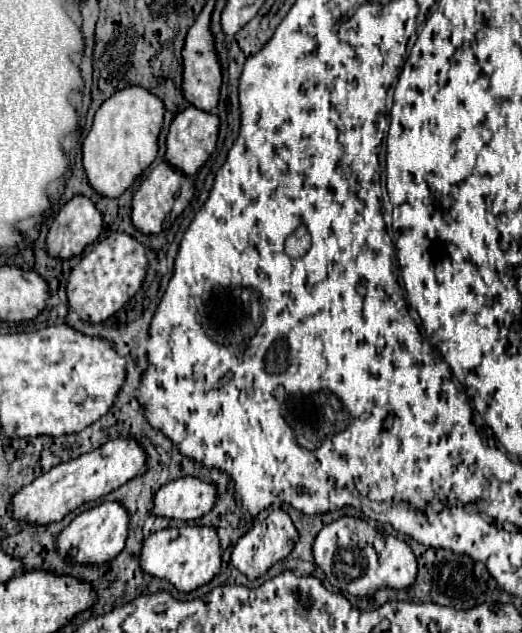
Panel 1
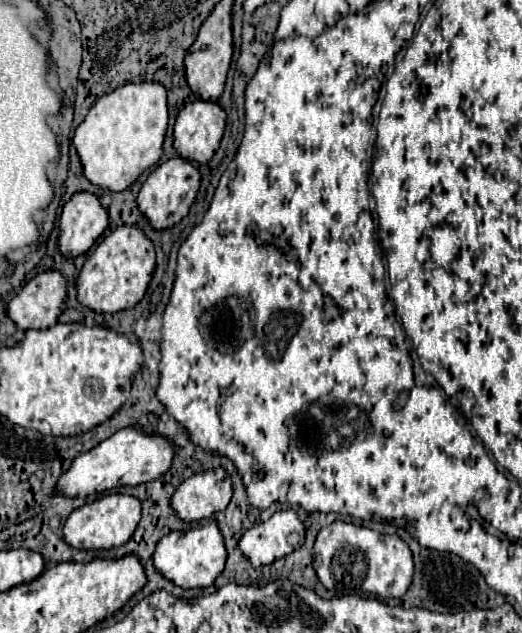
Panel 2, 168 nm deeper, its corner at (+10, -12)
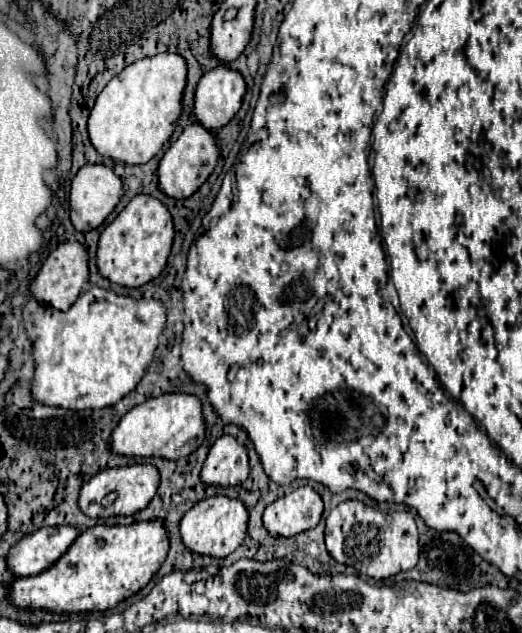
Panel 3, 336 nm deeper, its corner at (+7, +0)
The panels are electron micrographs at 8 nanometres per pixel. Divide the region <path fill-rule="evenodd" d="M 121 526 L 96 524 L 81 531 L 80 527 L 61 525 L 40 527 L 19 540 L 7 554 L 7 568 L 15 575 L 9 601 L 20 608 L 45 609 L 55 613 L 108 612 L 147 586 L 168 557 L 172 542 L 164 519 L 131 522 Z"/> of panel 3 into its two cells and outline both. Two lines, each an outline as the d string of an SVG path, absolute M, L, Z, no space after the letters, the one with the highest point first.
M164 519L131 522L121 526L96 524L81 531L70 549L51 568L40 574L15 577L9 592L9 601L20 608L45 609L55 613L79 613L90 611L108 612L128 597L147 586L168 557L172 542Z
M72 525L40 527L19 540L7 554L7 568L15 577L35 576L51 568L81 533Z

